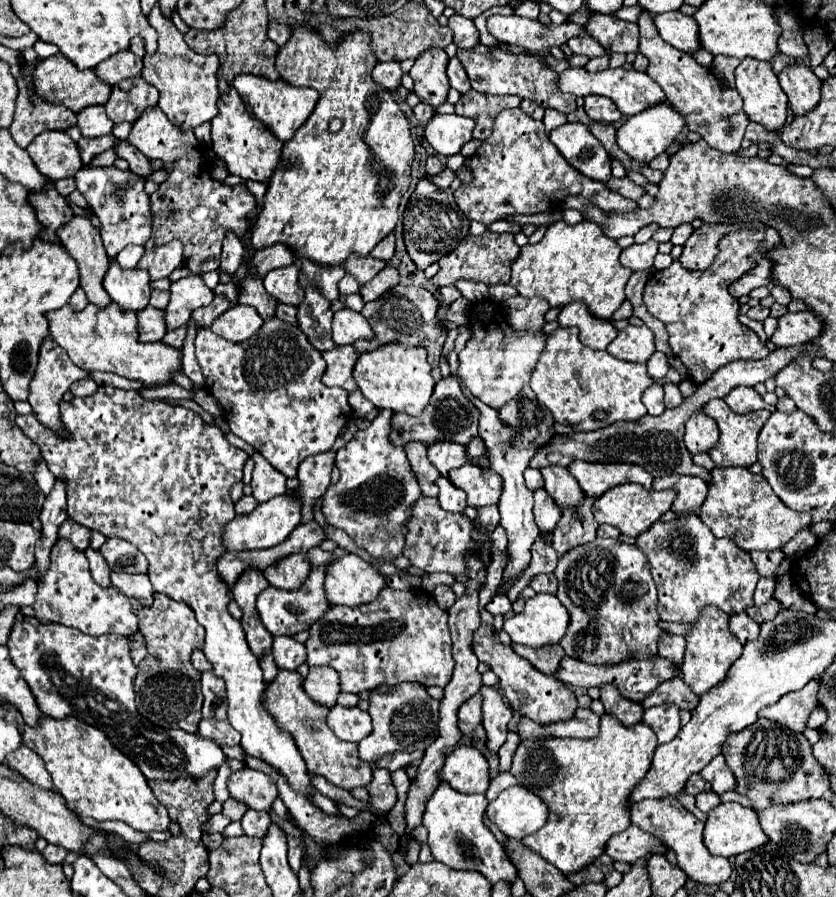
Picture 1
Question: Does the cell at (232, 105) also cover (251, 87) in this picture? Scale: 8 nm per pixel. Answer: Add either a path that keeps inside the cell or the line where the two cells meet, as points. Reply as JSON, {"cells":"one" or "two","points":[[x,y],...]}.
{"cells":"two","points":[[231,87],[238,91],[247,109],[283,143]]}

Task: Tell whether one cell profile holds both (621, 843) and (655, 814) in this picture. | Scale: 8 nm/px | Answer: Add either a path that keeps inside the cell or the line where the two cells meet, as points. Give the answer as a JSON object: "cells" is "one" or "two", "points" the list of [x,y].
{"cells":"two","points":[[631,823],[644,830],[644,832],[655,836],[660,842],[665,844],[665,847],[671,848],[675,852],[677,865]]}

